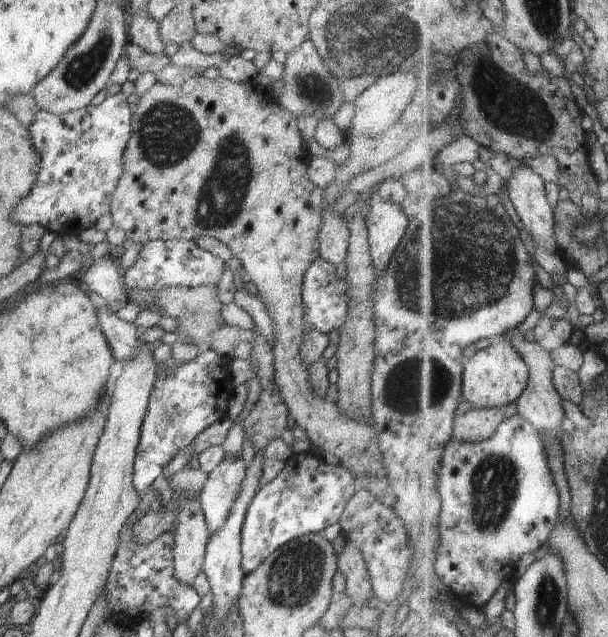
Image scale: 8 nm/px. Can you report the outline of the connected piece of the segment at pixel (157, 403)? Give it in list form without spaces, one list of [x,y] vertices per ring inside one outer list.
[[[160,342],[153,351],[158,377],[142,424],[132,476],[133,488],[141,496],[152,488],[154,481],[163,474],[163,468],[179,450],[191,446],[197,435],[227,416],[228,402],[234,391],[228,374],[229,359],[206,347],[196,359],[177,365],[171,360],[171,351],[170,345]]]

